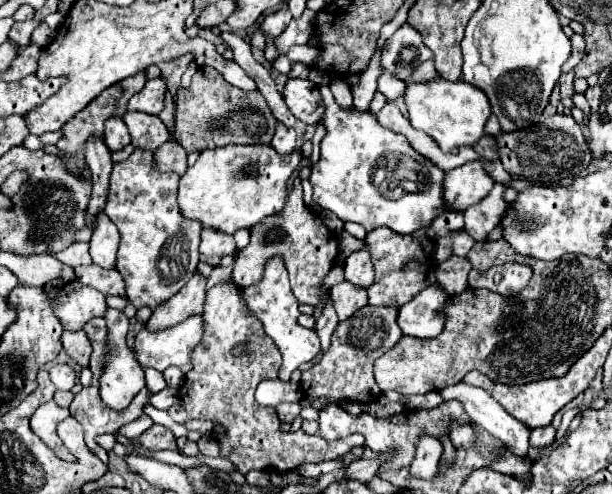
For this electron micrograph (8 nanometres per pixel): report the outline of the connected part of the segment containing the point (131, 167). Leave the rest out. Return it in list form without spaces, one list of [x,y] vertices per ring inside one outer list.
[[[135,150],[125,162],[113,166],[105,212],[121,232],[117,270],[127,284],[131,304],[155,310],[193,276],[199,262],[203,228],[197,220],[185,220],[181,208],[177,208],[177,184],[181,176],[153,170],[151,160],[153,152]]]

